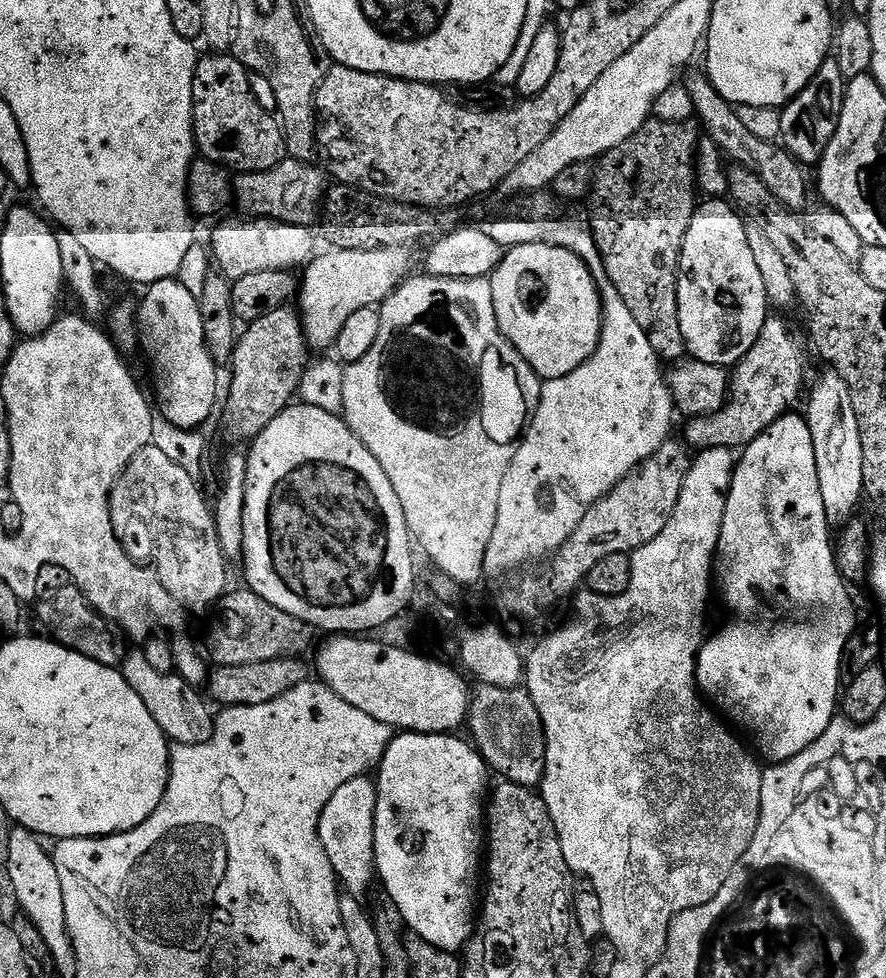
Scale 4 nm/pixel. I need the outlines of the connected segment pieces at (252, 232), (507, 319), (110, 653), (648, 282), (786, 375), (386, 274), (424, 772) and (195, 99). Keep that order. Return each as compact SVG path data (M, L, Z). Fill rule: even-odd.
M248 218L243 222L245 224L228 224L212 236L215 267L233 282L246 274L258 274L258 270L299 269L307 265L317 251L311 227L302 224L279 224L277 220L259 218Z
M520 244L501 255L500 265L490 279L500 333L515 346L517 354L535 370L541 381L562 378L591 358L600 341L604 311L598 286L582 258L558 246Z
M67 587L58 589L53 596L46 597L44 601L41 599L35 605L36 616L45 628L43 631L57 644L66 646L86 658L102 662L102 666L120 668L124 662L126 649L120 645L120 640L116 637L117 629L92 607L92 603L80 593L79 588Z
M650 118L635 134L626 138L626 142L599 157L590 193L590 231L606 266L606 274L610 282L614 282L618 294L622 294L622 302L630 306L630 314L634 314L638 326L642 326L642 334L650 338L650 346L654 346L657 356L664 362L679 362L686 356L682 322L678 318L676 277L680 274L680 255L686 242L686 230L690 230L690 222L698 207L696 163L702 136L698 128L696 133L695 127L697 125L692 122L679 124Z
M769 315L767 322L762 326L762 334L758 334L758 342L750 346L748 353L731 369L730 372L730 399L722 410L709 416L697 416L689 419L684 428L683 439L689 449L703 450L705 448L731 448L743 450L750 442L754 442L778 418L789 415L792 403L800 396L804 388L804 352L800 349L798 341L792 337L788 324L783 320L783 315Z
M407 247L402 248L379 248L363 252L362 250L328 250L325 256L317 255L303 269L302 279L298 284L298 311L304 322L304 332L308 335L309 345L313 349L331 349L336 343L338 333L342 326L346 326L346 321L350 319L350 314L358 314L358 310L363 308L375 309L383 304L385 298L390 293L396 291L405 280L409 279L408 272L408 252Z
M405 732L393 735L388 744L386 754L380 760L376 782L376 817L374 818L374 854L376 855L376 874L379 883L384 883L390 899L396 903L400 916L409 924L411 931L421 936L426 942L438 946L444 952L459 953L474 931L474 921L478 916L478 888L468 884L476 876L476 871L482 868L482 849L486 844L486 793L490 769L484 762L484 757L476 751L467 739L459 740L456 734L429 734L426 732Z
M208 54L196 65L192 83L192 131L196 134L199 155L229 169L265 172L286 159L283 127L271 111L260 105L252 93L250 73L231 54ZM272 115L272 116L271 116Z

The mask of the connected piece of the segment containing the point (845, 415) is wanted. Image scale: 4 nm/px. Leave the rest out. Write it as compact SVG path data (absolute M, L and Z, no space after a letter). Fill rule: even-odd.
M824 370L817 378L808 400L806 419L810 438L814 438L814 462L818 462L818 486L822 490L822 506L826 506L826 518L829 525L847 526L857 515L860 499L866 496L864 459L858 414L854 414L850 390L837 372Z

